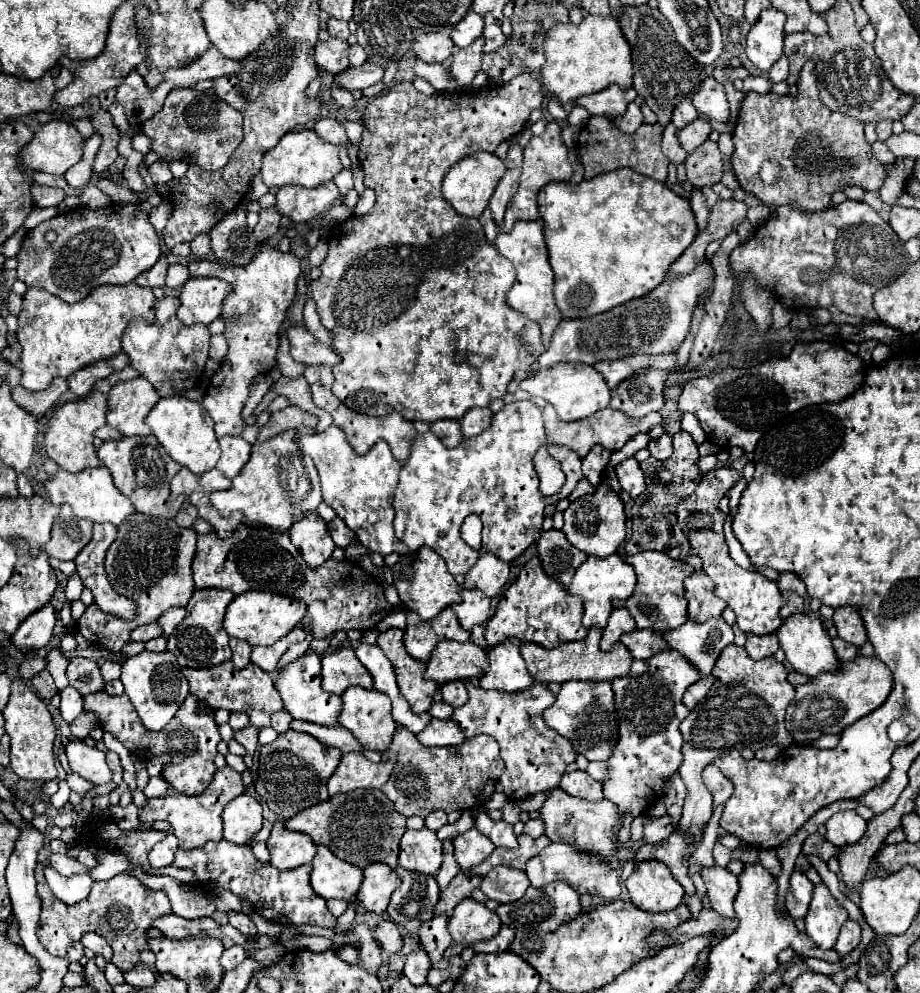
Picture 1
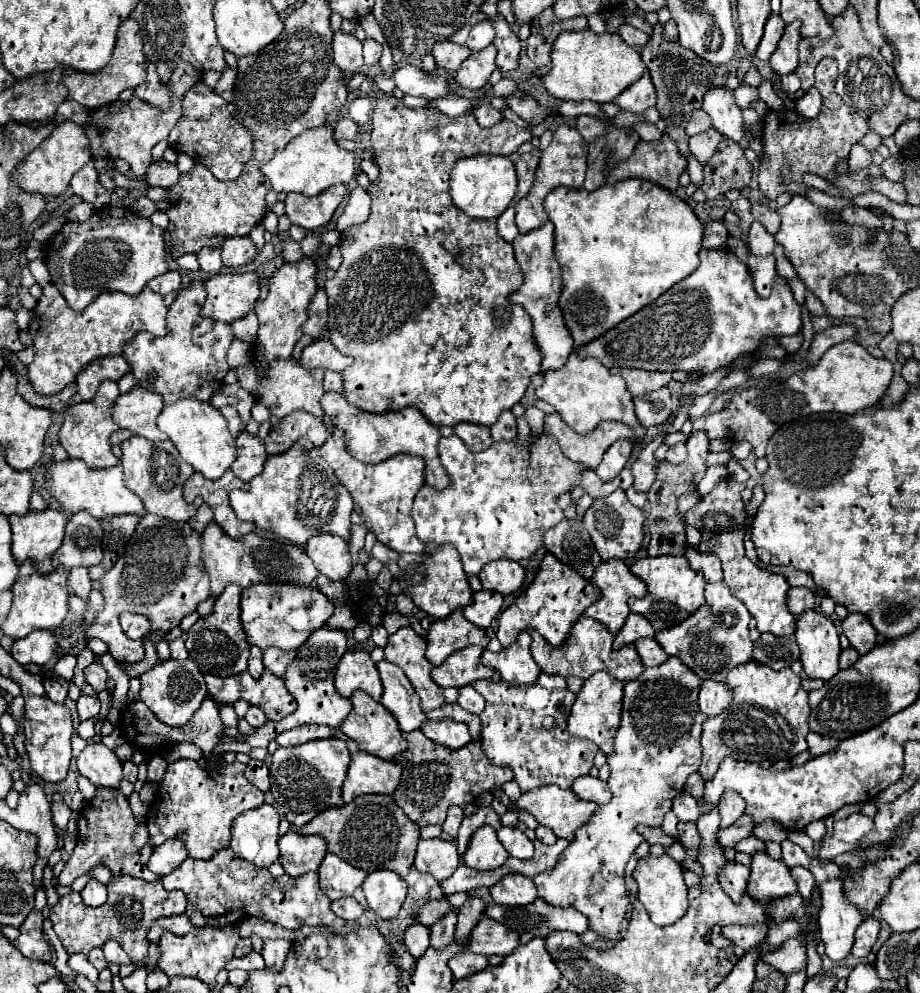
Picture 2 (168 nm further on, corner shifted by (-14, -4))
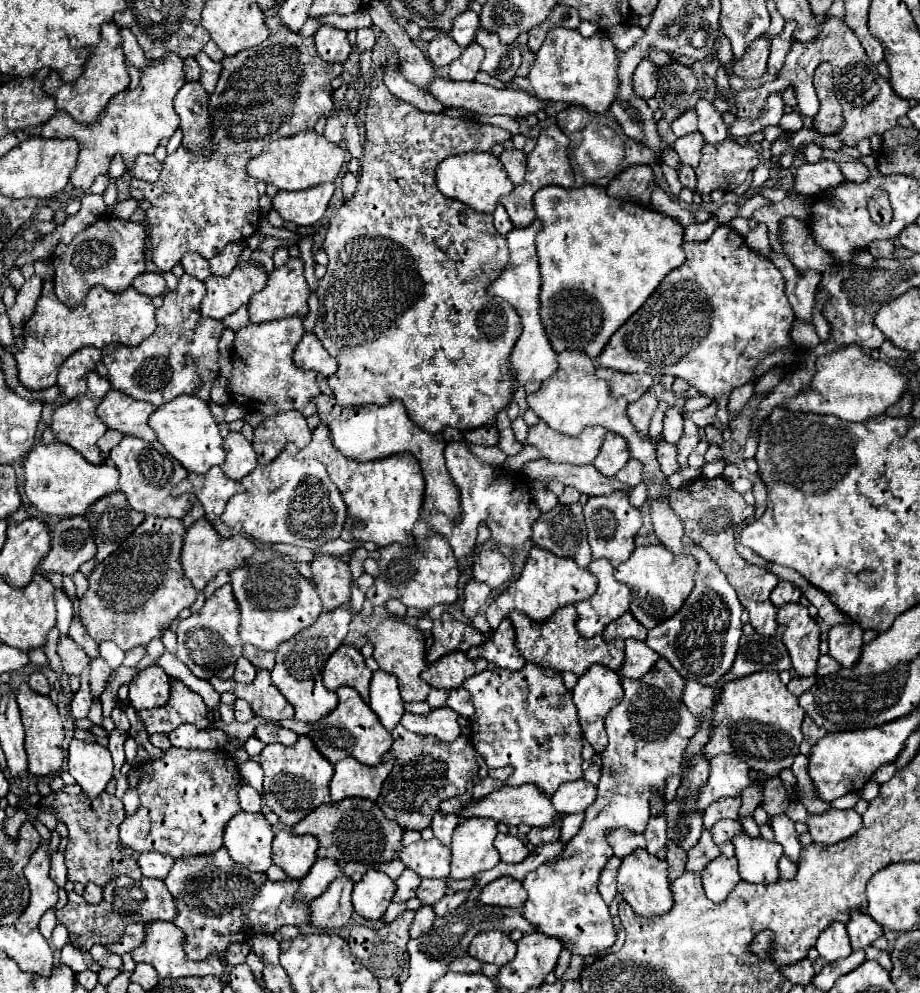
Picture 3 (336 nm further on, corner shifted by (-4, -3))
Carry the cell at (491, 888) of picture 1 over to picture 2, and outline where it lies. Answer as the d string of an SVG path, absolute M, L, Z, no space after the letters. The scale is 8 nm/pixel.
M510 873L502 877L494 887L490 887L490 893L500 905L528 905L538 897L532 879L520 873Z

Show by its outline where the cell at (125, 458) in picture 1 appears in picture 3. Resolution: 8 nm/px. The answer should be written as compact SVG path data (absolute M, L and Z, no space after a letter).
M124 436L116 448L112 448L110 458L114 460L120 472L120 490L126 494L130 506L146 516L162 516L162 518L184 518L192 506L192 498L172 498L172 488L186 478L184 466L176 458L172 458L166 448L156 442L144 442L136 436Z

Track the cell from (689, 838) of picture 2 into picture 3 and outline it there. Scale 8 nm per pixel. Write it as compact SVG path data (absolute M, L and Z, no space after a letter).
M668 844L668 878L676 880L680 874L686 872L686 852L680 852L676 844Z

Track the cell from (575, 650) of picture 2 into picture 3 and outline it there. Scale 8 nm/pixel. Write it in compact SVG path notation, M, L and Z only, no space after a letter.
M560 606L548 620L544 622L534 622L530 620L524 612L512 610L508 612L508 618L512 620L512 626L516 630L516 646L524 660L542 664L544 668L552 668L556 672L570 670L576 676L582 676L592 664L604 664L612 670L618 670L622 660L624 660L624 640L622 638L612 638L604 640L602 636L596 638L584 638L578 634L574 626L574 606Z

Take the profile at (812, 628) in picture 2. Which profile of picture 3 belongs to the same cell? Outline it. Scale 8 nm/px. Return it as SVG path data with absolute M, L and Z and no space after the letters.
M784 604L776 614L776 622L782 622L786 626L782 640L790 652L796 674L814 676L820 656L820 628L810 618L808 608L802 604Z

